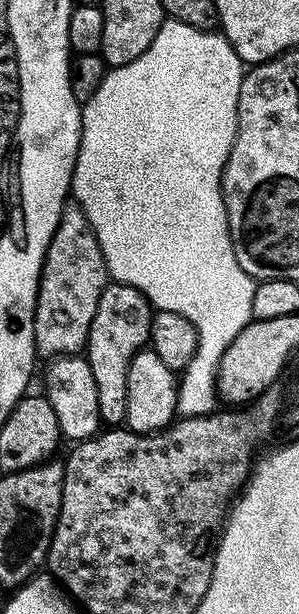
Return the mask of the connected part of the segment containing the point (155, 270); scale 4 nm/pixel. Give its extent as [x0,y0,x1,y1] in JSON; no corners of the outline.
[71,18,255,417]

